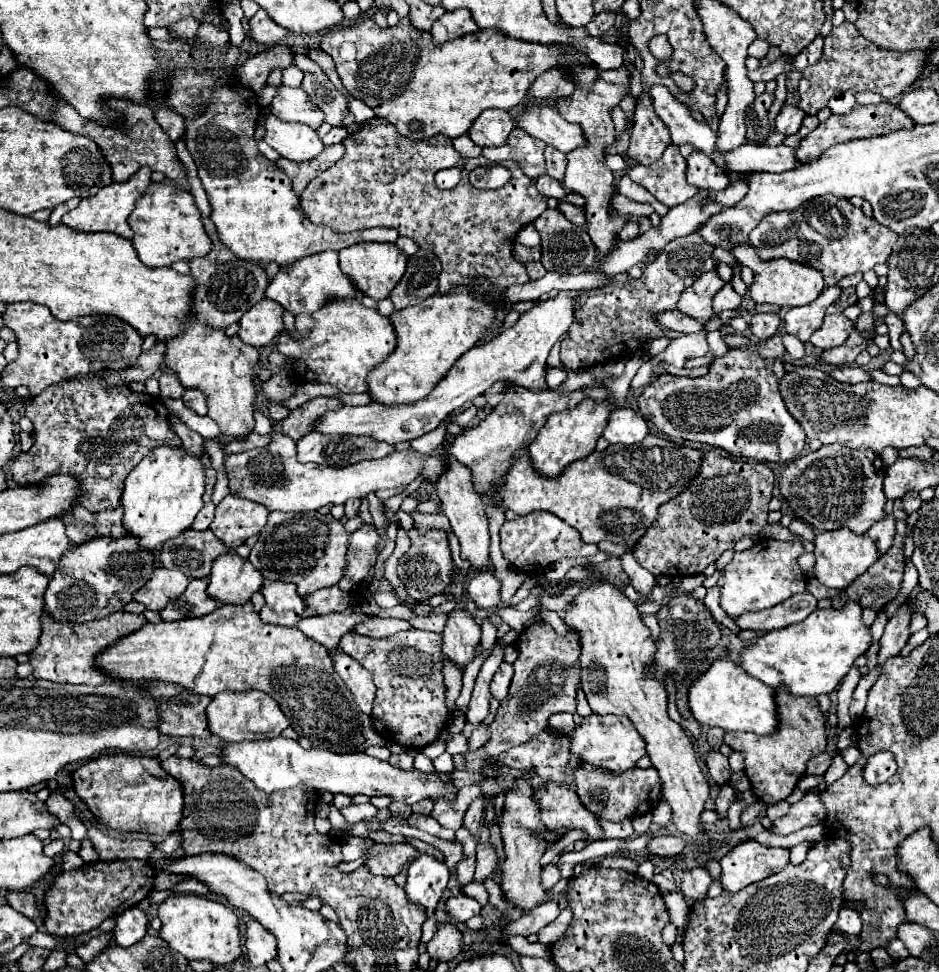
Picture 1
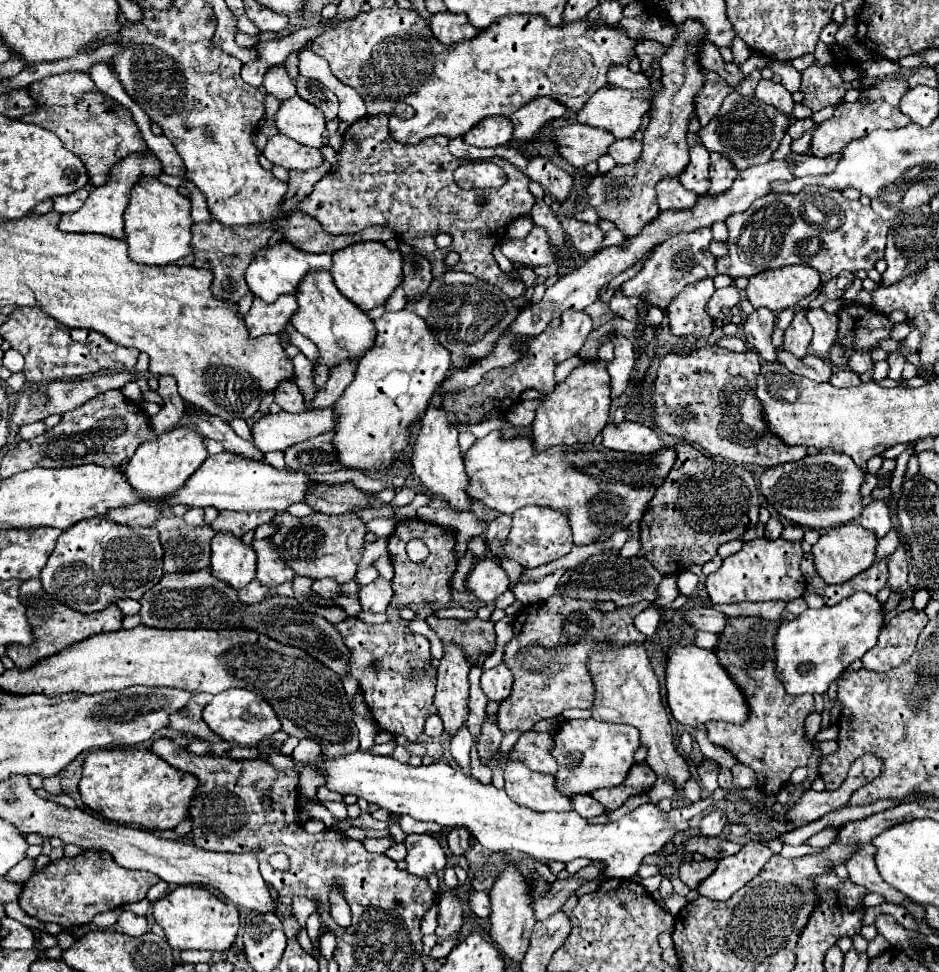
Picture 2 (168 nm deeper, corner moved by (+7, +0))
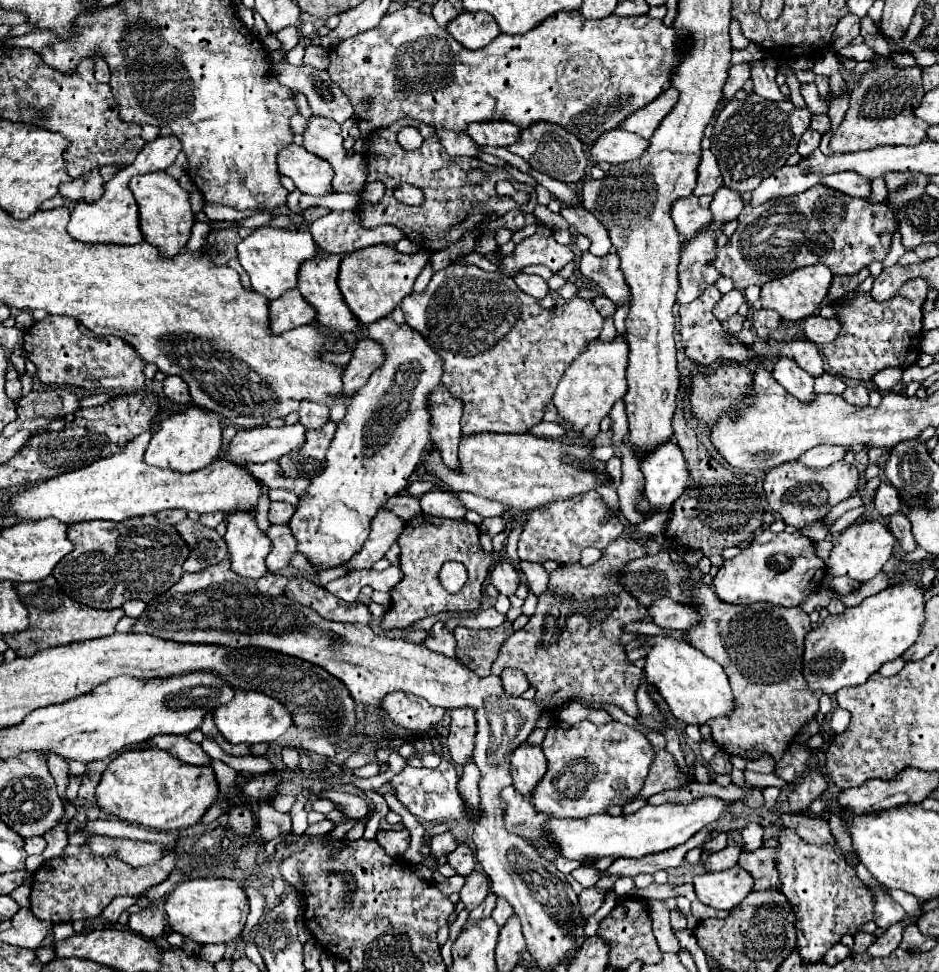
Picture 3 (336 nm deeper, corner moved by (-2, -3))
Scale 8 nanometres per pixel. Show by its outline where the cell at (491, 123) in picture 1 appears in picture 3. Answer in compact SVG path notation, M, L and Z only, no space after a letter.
M483 121L471 123L467 135L477 145L493 145L493 147L509 147L519 139L521 129L509 121Z

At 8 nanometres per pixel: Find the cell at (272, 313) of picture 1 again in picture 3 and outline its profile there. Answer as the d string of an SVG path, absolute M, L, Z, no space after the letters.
M291 289L269 303L269 317L271 329L275 331L275 335L279 335L283 331L291 331L295 327L313 323L315 309L303 299L299 289Z

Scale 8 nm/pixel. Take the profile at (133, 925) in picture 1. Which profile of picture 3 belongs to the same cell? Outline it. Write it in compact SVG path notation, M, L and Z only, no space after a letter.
M157 907L141 909L139 913L133 913L129 917L129 927L131 927L131 931L135 931L141 937L155 939L155 937L163 935L163 931L165 931L165 913Z

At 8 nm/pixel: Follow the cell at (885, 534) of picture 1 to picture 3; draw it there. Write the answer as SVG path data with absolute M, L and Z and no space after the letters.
M881 483L879 489L875 491L875 507L881 517L897 513L901 509L899 491L895 491L895 487L891 487L889 483Z

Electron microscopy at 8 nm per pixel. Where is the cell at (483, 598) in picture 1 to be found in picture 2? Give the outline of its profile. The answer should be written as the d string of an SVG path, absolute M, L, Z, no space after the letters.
M482 558L472 566L472 570L466 578L466 586L470 592L476 594L476 598L480 602L488 604L488 602L494 602L502 592L508 590L510 578L500 568L498 560Z

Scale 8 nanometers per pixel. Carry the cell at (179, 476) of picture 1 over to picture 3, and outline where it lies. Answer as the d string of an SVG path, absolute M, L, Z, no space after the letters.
M195 405L185 407L179 413L159 421L149 447L145 451L145 463L155 467L167 467L181 473L191 473L195 469L203 469L215 461L217 451L221 449L221 417L215 413L207 413Z

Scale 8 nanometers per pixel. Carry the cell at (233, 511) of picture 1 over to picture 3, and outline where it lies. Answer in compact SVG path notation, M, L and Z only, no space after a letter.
M273 501L271 509L269 509L269 521L271 523L287 523L291 519L293 511L295 511L293 505L283 503L283 501Z

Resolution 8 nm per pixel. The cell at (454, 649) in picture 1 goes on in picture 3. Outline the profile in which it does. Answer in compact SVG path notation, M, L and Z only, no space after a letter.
M469 707L451 713L451 729L447 735L447 749L457 765L467 765L473 753L475 739L475 711Z

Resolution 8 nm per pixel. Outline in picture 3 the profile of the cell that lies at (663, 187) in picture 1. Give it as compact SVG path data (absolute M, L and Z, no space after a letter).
M695 195L679 199L671 209L677 233L683 237L683 243L693 239L699 231L705 231L713 219L709 209L703 209Z

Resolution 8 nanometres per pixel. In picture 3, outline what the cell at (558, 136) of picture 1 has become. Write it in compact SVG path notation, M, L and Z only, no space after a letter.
M613 129L613 131L607 131L607 135L603 133L595 141L595 145L591 147L591 157L593 161L625 163L625 161L639 159L639 155L647 151L647 147L649 147L647 139L623 129Z

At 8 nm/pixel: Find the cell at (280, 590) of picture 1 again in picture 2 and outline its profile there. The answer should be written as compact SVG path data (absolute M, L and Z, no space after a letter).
M254 540L252 548L258 556L258 570L256 570L256 580L274 590L284 582L294 580L294 572L278 558L276 548L270 544L270 540Z

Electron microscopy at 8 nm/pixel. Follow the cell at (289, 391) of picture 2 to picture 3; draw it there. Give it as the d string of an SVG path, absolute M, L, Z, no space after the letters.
M303 401L301 403L299 417L301 417L299 423L303 423L303 427L307 427L307 429L319 429L331 419L329 407L313 403L313 401Z

